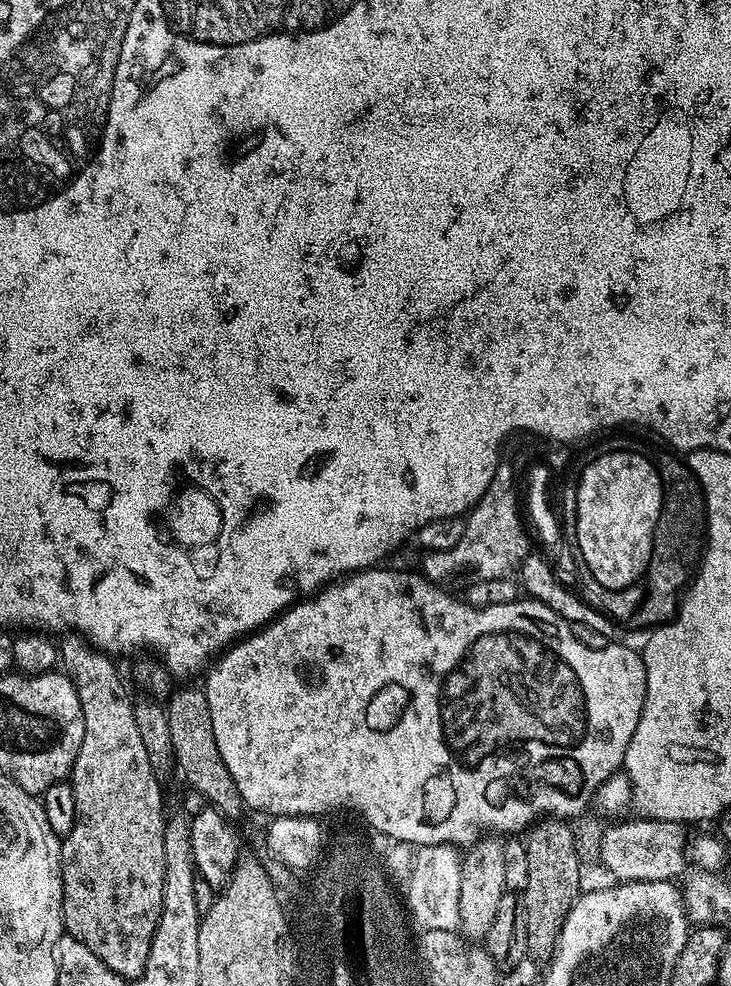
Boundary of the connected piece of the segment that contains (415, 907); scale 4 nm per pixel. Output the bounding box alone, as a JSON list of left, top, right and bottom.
[406,844,461,931]

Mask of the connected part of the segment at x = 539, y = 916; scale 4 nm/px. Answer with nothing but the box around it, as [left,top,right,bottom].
[522,818,582,962]

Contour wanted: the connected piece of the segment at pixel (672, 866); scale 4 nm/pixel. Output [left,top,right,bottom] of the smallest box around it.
[600,819,690,882]

